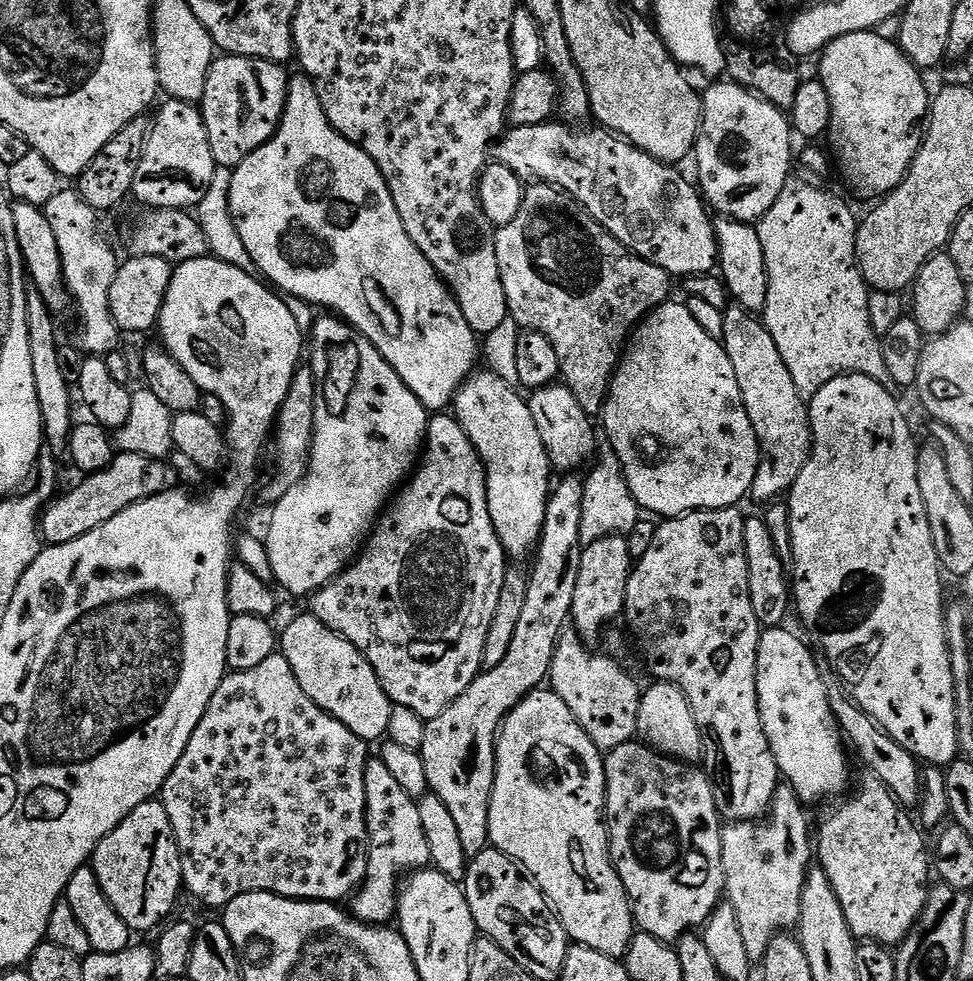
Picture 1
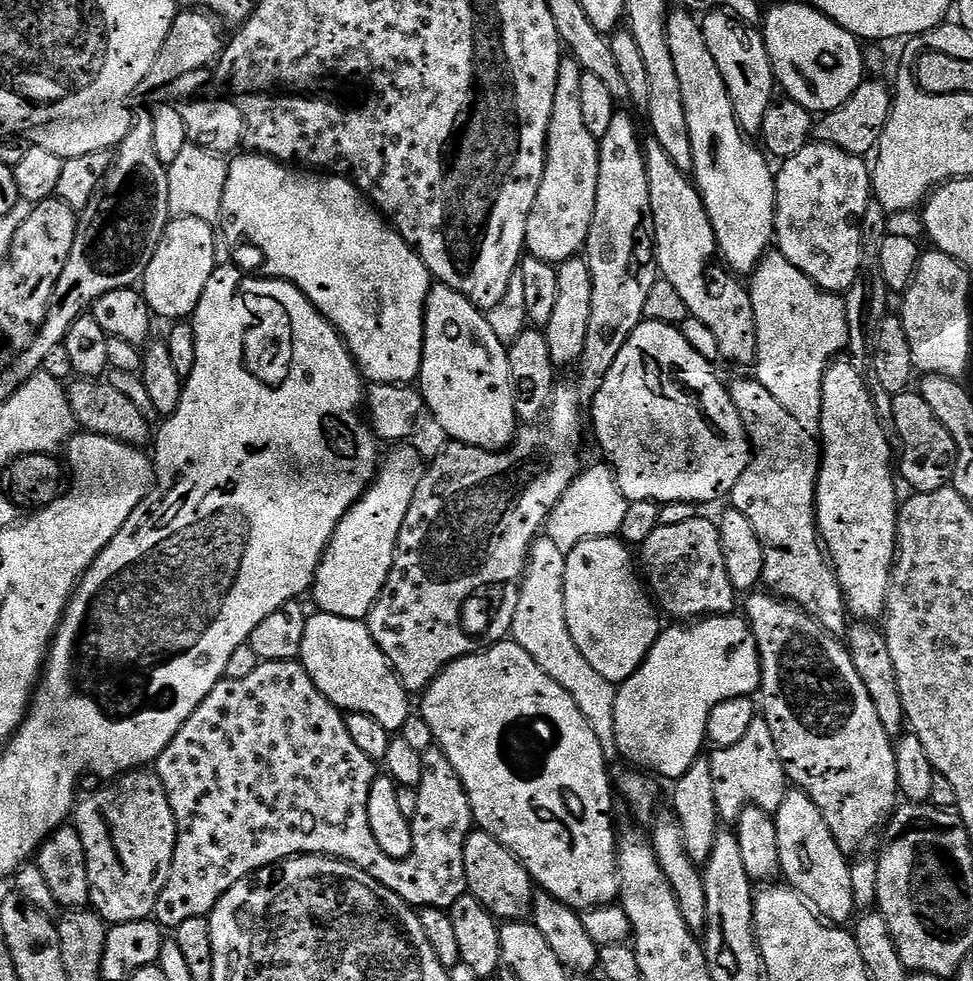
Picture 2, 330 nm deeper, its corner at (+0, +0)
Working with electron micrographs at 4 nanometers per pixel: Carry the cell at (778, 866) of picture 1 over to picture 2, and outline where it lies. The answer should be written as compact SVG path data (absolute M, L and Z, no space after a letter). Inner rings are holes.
M757 714L754 722L750 722L750 730L746 730L742 742L716 748L713 753L710 756L710 774L714 778L714 802L721 821L735 822L747 808L761 808L775 814L778 806L782 806L785 794L790 791L790 781L778 758L774 734L770 734L770 726L763 715Z

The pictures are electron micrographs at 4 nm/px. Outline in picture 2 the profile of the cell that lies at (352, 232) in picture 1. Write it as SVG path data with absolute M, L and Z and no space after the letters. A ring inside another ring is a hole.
M259 154L244 155L248 156L237 155L235 157L237 160L233 159L229 163L226 190L222 194L219 231L224 232L228 239L231 263L249 274L259 274L265 278L286 280L300 289L305 298L344 337L344 343L348 345L348 351L355 358L356 367L360 369L365 381L372 384L411 383L415 381L420 374L422 354L424 353L424 307L428 301L428 294L434 287L434 277L422 262L422 258L397 234L395 228L380 215L379 211L370 203L368 197L343 175L309 174L307 171L297 170L287 164L281 164L278 160L271 160L269 156Z

